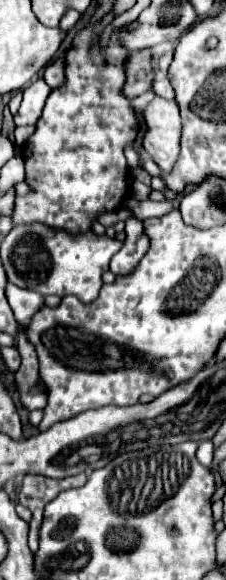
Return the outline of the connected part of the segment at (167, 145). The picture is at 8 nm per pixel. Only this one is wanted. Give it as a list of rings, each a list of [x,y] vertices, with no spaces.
[[[155,96],[143,112],[143,118],[147,126],[143,148],[161,170],[171,172],[179,156],[181,138],[181,114],[177,102]]]

